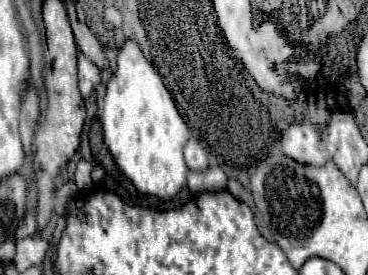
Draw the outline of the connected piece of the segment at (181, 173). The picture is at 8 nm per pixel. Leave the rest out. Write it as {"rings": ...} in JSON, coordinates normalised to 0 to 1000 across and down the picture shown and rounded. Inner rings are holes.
{"rings":[[[345,145],[323,182],[318,255],[291,305],[274,400],[274,465],[280,516],[313,596],[383,705],[427,713],[432,727],[465,727],[486,705],[514,625],[497,582],[497,531],[514,509],[514,473],[438,276],[394,218],[383,175],[361,145]]]}

